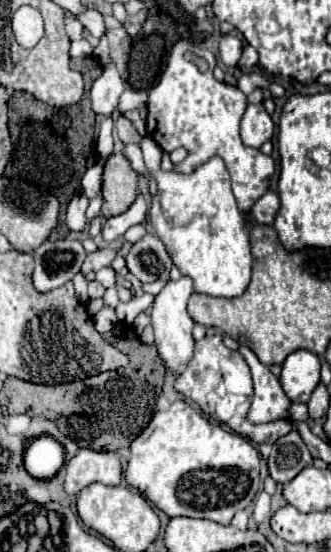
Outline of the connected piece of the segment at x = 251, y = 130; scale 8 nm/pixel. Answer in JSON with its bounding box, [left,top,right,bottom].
[240,103,274,147]

